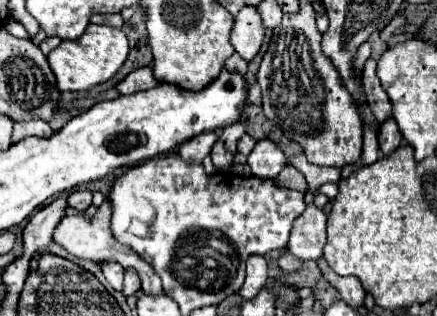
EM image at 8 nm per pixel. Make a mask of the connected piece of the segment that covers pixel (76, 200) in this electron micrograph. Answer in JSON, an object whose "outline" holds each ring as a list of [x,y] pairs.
{"outline":[[[74,190],[66,200],[70,210],[86,210],[92,204],[92,192],[90,190]]]}

